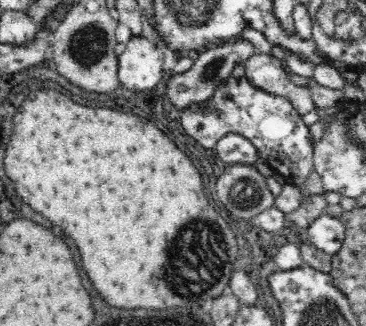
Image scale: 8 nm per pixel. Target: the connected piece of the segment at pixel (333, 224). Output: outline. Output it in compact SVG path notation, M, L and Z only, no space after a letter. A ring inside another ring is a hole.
M322 213L307 229L309 243L322 252L335 256L345 241L346 228L339 219Z

